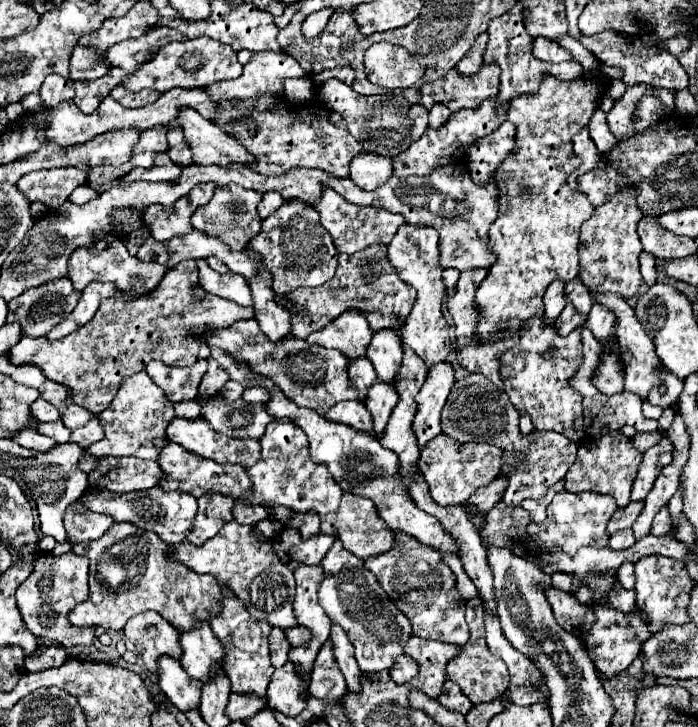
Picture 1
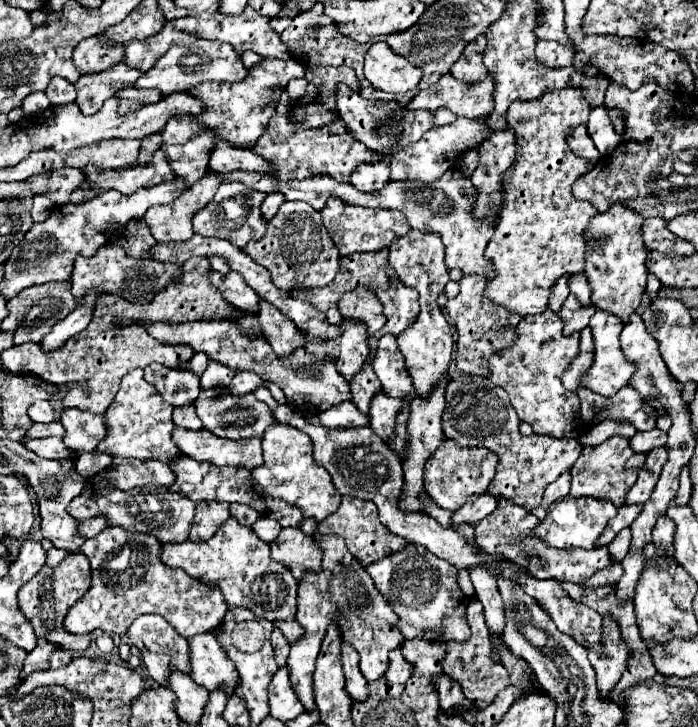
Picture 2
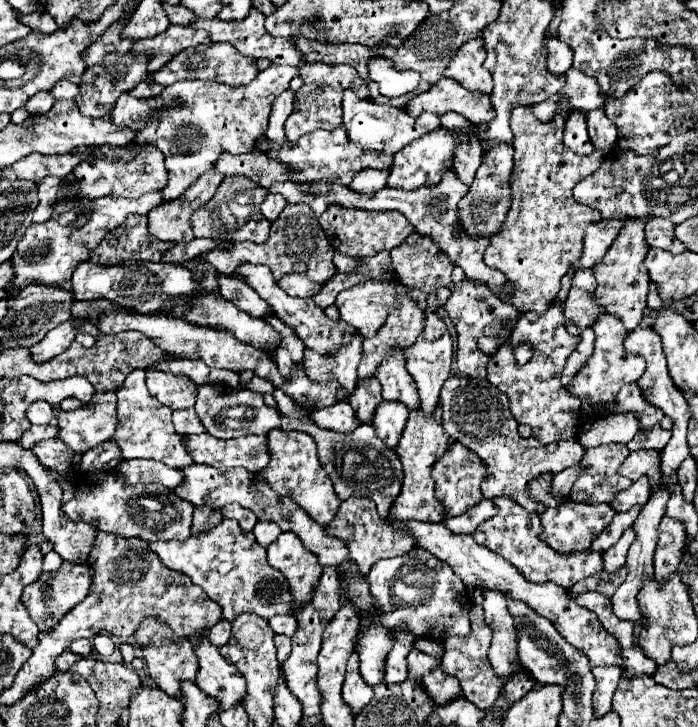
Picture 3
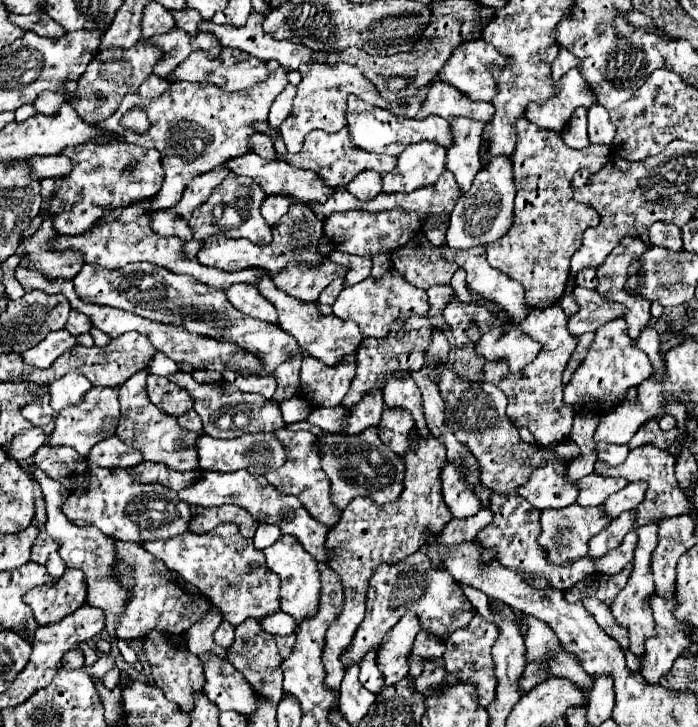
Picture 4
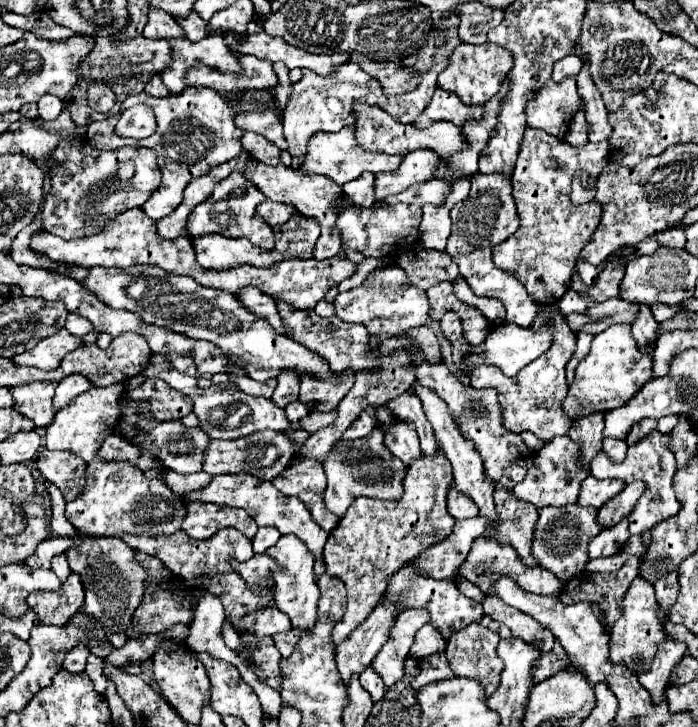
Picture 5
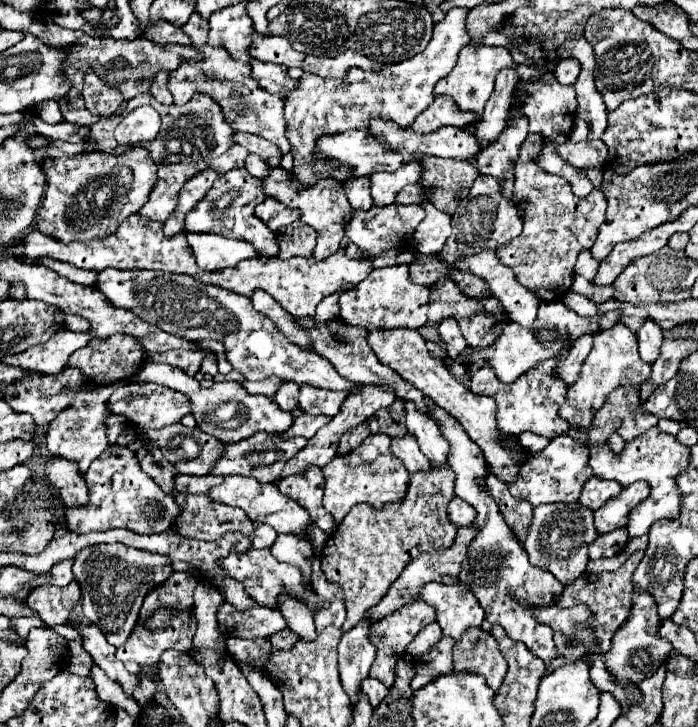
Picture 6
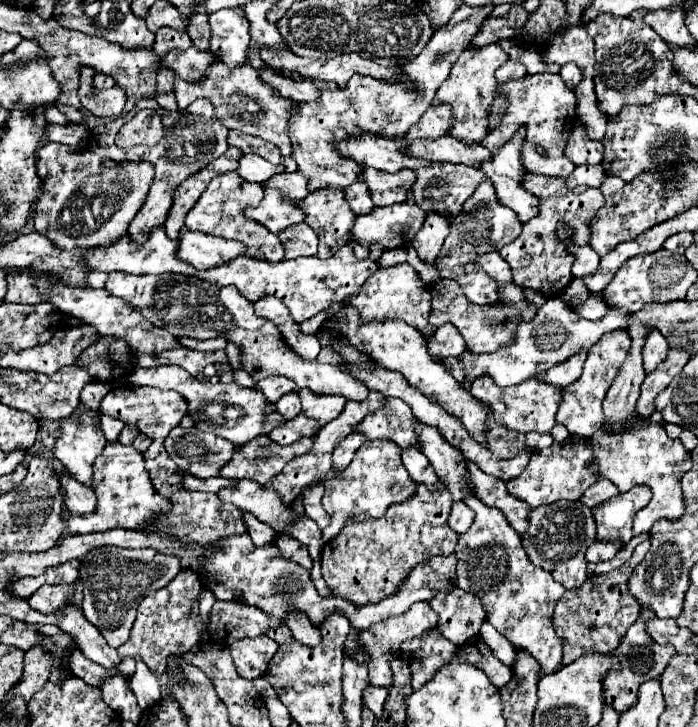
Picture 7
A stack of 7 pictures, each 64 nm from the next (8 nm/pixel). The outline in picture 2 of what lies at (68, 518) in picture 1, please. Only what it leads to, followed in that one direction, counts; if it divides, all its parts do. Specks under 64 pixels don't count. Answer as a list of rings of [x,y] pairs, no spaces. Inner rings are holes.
[[[92,516],[86,520],[78,520],[78,536],[86,538],[86,540],[98,536],[106,528],[108,528],[108,522],[104,516]]]

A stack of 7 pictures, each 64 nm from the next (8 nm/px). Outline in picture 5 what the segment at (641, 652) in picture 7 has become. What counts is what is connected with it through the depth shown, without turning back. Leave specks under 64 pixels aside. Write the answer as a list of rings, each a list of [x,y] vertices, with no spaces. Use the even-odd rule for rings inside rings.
[[[636,576],[636,580],[632,580],[628,592],[622,598],[622,606],[620,606],[622,614],[612,626],[612,634],[610,634],[612,662],[624,662],[636,674],[644,672],[642,668],[648,668],[648,664],[652,664],[656,646],[660,642],[664,642],[664,632],[662,632],[660,620],[656,616],[656,608],[658,608],[658,602],[654,598],[652,584],[648,580],[644,580],[642,576]]]

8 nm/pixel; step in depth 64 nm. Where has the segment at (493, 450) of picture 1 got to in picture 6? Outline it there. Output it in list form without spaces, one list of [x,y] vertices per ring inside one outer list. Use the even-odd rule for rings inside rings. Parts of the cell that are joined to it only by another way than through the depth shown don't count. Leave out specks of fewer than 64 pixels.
[[[454,496],[448,504],[448,516],[456,526],[464,526],[476,520],[476,510],[470,504],[466,504],[464,500],[460,500],[458,496]]]

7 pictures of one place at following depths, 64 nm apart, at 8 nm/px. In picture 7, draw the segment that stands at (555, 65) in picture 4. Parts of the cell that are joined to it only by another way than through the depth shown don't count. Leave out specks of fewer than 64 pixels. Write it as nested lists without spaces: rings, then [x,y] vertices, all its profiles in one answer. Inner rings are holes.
[[[568,62],[568,64],[564,64],[562,68],[560,68],[560,78],[564,80],[564,84],[568,86],[568,88],[576,88],[576,84],[582,80],[582,76],[580,76],[580,68],[576,66],[576,64],[572,64],[572,62]]]

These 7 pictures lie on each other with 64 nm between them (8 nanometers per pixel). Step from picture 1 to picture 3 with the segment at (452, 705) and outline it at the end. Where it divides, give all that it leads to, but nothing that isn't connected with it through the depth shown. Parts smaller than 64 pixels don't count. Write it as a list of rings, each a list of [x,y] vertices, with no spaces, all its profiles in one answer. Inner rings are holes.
[[[436,668],[436,672],[428,672],[428,676],[424,676],[424,688],[428,688],[430,696],[436,700],[438,706],[446,706],[452,700],[462,698],[460,682],[452,676],[448,676],[446,672],[442,672],[440,668]]]

